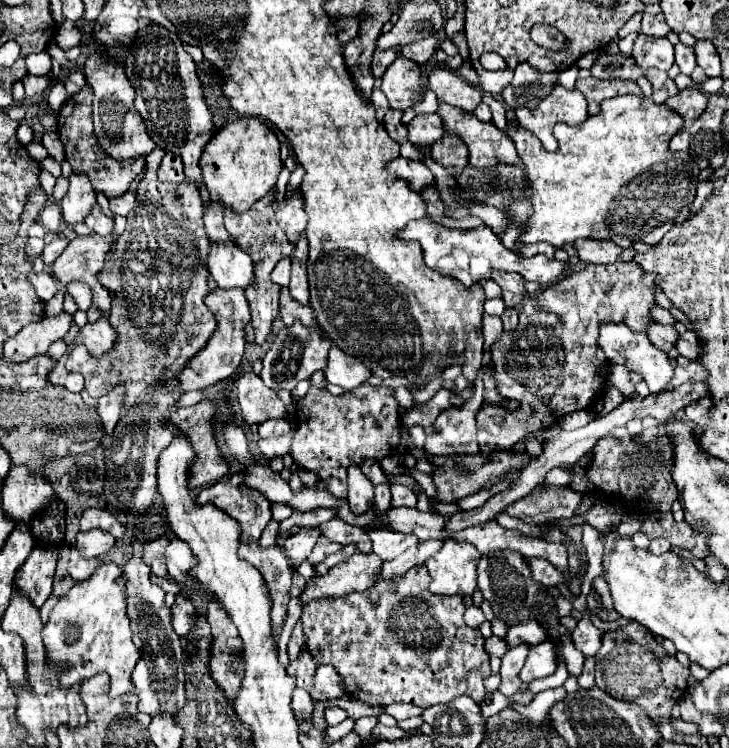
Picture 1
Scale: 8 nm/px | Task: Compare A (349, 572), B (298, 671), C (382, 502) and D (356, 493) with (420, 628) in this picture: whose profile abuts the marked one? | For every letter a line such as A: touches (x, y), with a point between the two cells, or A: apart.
A: touches (342, 593)
B: touches (311, 656)
C: apart
D: apart

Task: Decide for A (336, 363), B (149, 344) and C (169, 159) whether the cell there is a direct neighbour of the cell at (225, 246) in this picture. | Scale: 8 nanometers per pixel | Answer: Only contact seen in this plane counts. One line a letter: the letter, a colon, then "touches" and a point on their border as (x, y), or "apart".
A: apart
B: touches (207, 258)
C: apart

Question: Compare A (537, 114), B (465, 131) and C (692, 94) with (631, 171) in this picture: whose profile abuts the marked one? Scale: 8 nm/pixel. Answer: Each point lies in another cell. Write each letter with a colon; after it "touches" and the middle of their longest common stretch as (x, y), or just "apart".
A: touches (552, 133)
B: touches (505, 163)
C: touches (677, 113)

